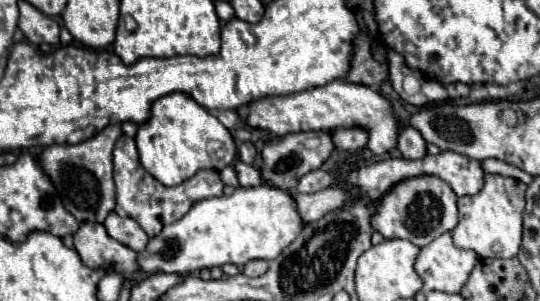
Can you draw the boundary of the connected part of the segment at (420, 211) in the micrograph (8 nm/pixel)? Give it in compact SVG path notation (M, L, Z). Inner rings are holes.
M433 175L409 177L395 183L385 195L375 201L371 227L385 239L407 239L417 247L431 243L435 237L453 231L457 225L457 195L451 187Z

